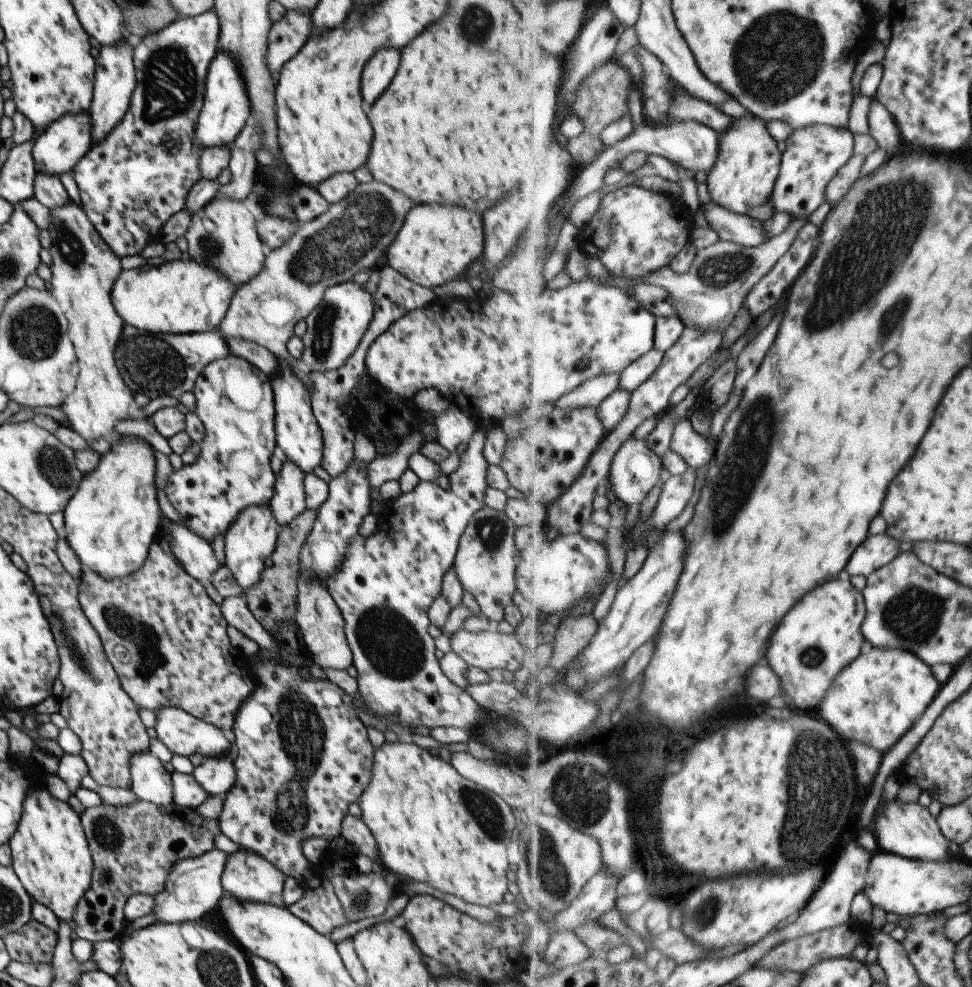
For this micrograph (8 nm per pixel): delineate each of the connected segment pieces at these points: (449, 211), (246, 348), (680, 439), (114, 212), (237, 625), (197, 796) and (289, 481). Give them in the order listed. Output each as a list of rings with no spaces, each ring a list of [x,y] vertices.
[[[421,204],[407,212],[402,227],[386,248],[385,256],[393,270],[429,289],[464,278],[471,262],[482,256],[482,250],[481,216],[477,212],[449,204]]]
[[[223,339],[226,342],[228,352],[235,356],[247,359],[254,364],[263,374],[271,378],[277,371],[279,362],[269,350],[254,342],[241,339]]]
[[[688,418],[681,420],[671,436],[671,451],[682,456],[691,468],[699,468],[711,463],[716,449],[707,444],[707,440],[695,433]]]
[[[213,10],[207,11],[197,16],[175,18],[169,24],[166,24],[163,28],[160,28],[157,32],[149,33],[143,36],[141,42],[139,42],[132,52],[132,61],[135,71],[135,88],[133,89],[129,108],[127,112],[121,117],[121,120],[111,128],[111,130],[93,146],[75,163],[72,168],[73,179],[76,182],[79,193],[80,206],[85,213],[85,216],[89,219],[89,222],[95,227],[97,234],[105,241],[105,244],[113,251],[115,256],[123,258],[123,256],[135,256],[138,255],[145,246],[151,244],[151,242],[158,240],[159,234],[161,234],[161,226],[165,224],[168,218],[171,218],[175,212],[184,208],[184,202],[188,196],[188,192],[192,190],[192,186],[202,178],[200,175],[200,168],[198,160],[202,148],[196,139],[196,132],[194,127],[196,126],[197,117],[200,113],[203,101],[202,96],[205,92],[206,74],[211,59],[216,55],[216,51],[219,49],[218,36],[219,36],[220,24],[217,15]]]
[[[243,595],[221,598],[219,610],[227,626],[254,640],[259,649],[270,651],[275,657],[278,656],[280,650],[274,645],[270,634],[255,620],[247,608]]]
[[[174,771],[170,774],[172,782],[173,804],[195,810],[207,797],[201,785],[193,778],[192,773],[178,773]]]
[[[287,459],[282,462],[279,472],[274,474],[274,491],[268,505],[279,526],[289,524],[292,518],[306,509],[304,476],[304,472]]]

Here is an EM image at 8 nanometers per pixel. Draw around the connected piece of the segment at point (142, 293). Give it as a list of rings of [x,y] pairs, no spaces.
[[[187,256],[174,261],[165,261],[159,267],[144,266],[122,270],[110,288],[110,301],[115,312],[125,325],[145,333],[202,333],[213,331],[225,316],[229,301],[237,290],[223,273],[208,267],[204,262],[194,261]]]

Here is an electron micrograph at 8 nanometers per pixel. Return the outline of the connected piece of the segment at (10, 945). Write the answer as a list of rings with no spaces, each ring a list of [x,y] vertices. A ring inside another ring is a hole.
[[[29,919],[19,930],[1,937],[11,961],[49,965],[58,936],[35,919]]]

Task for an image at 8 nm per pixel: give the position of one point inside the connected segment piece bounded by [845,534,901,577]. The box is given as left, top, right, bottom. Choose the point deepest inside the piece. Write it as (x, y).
(876, 552)

